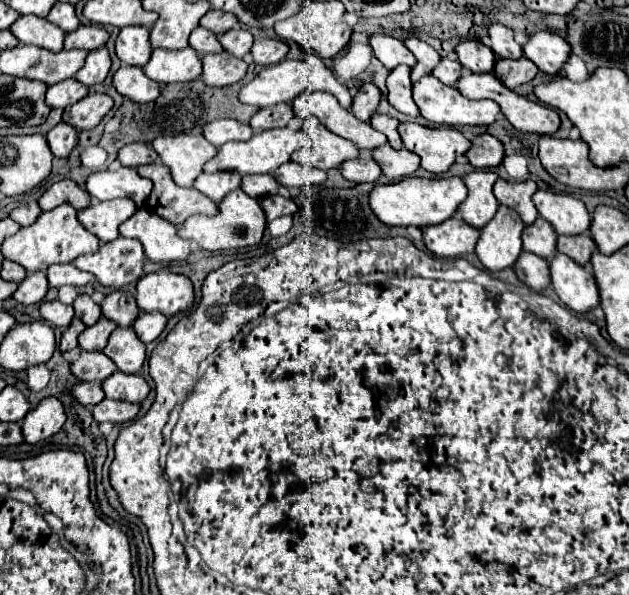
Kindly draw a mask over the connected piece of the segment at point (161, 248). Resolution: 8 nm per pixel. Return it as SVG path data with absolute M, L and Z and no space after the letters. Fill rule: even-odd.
M137 209L121 223L119 233L141 241L145 257L151 261L183 261L191 253L191 243L177 237L177 227L147 209Z

